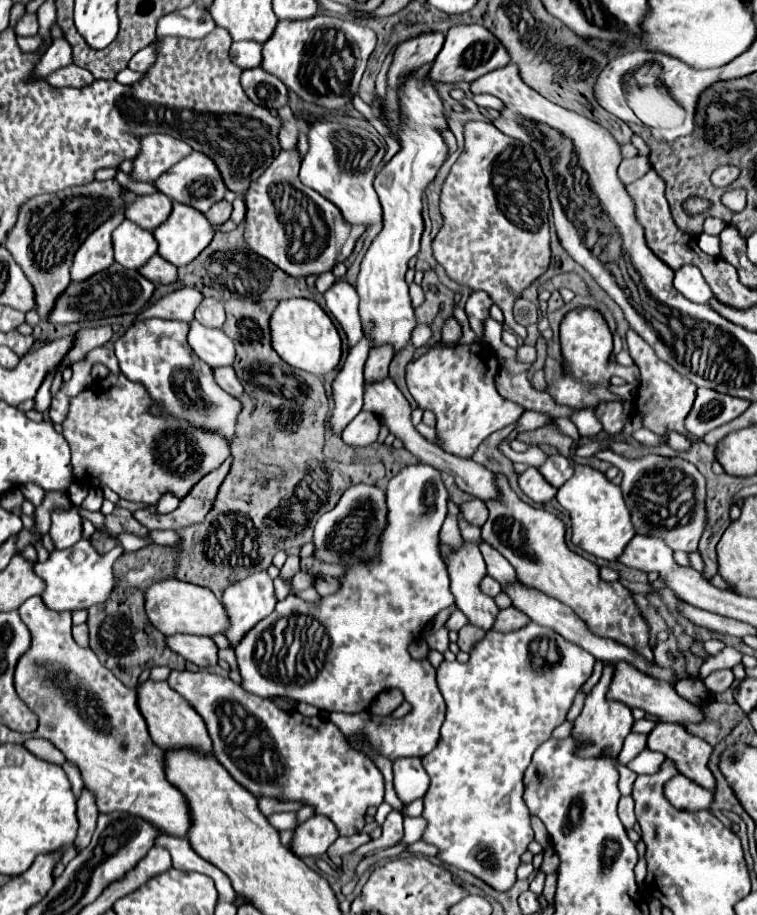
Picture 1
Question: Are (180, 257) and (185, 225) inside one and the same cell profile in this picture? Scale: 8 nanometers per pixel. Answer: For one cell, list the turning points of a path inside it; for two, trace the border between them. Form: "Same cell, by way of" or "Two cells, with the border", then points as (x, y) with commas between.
Same cell, by way of (187, 241)

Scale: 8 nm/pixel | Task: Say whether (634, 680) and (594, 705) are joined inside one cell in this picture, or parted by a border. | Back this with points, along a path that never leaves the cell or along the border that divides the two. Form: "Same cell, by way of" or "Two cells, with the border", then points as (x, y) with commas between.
Two cells, with the border (613, 664), (615, 675), (613, 676), (607, 696), (611, 700), (623, 701), (632, 709)

